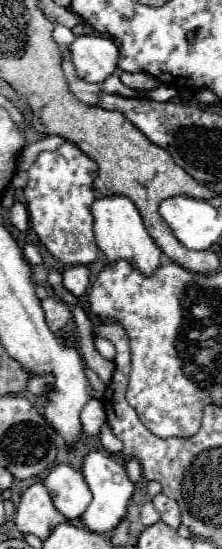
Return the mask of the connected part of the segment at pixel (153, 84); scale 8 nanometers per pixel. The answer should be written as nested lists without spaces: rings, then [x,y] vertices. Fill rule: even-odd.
[[[120,72],[120,80],[134,90],[152,90],[158,88],[160,82],[156,78],[152,78],[150,74],[144,72]]]

